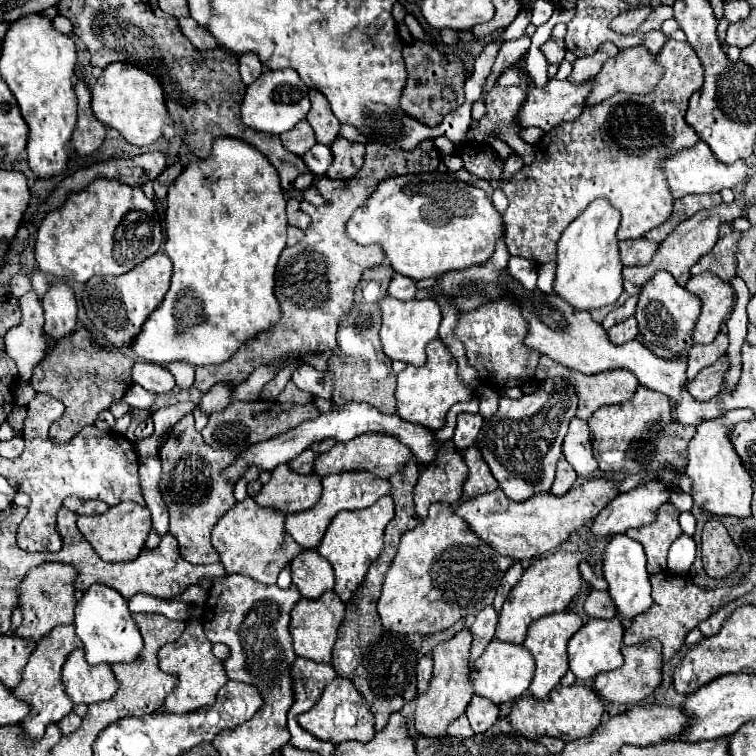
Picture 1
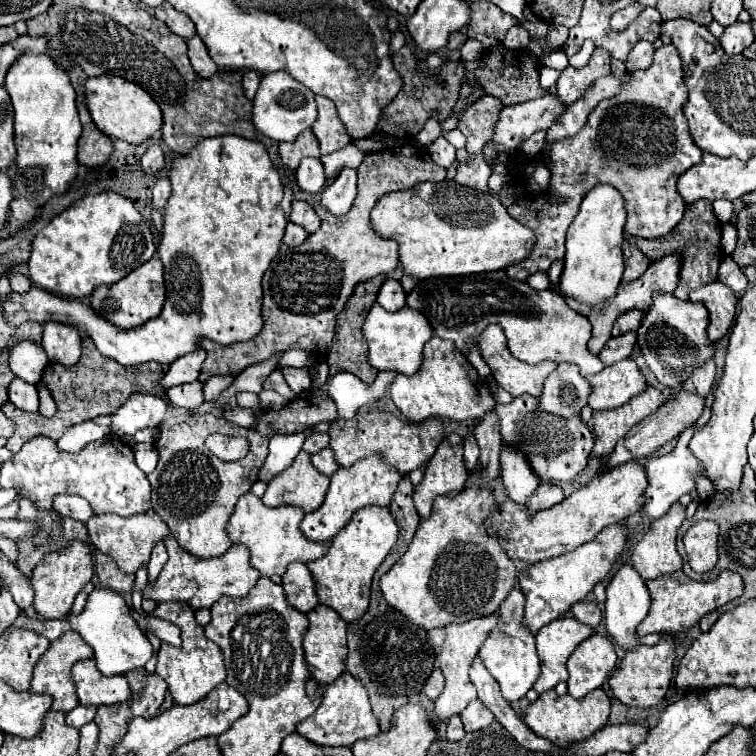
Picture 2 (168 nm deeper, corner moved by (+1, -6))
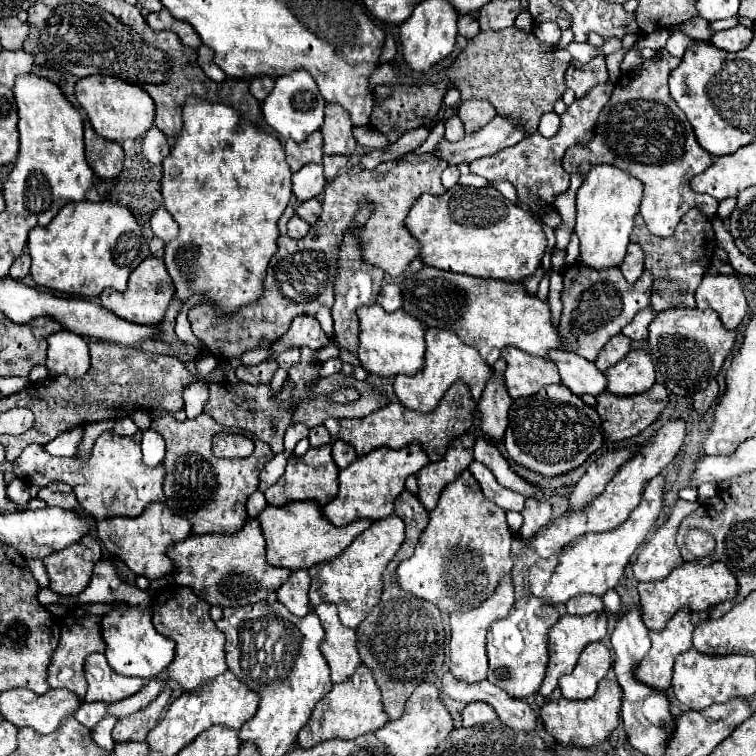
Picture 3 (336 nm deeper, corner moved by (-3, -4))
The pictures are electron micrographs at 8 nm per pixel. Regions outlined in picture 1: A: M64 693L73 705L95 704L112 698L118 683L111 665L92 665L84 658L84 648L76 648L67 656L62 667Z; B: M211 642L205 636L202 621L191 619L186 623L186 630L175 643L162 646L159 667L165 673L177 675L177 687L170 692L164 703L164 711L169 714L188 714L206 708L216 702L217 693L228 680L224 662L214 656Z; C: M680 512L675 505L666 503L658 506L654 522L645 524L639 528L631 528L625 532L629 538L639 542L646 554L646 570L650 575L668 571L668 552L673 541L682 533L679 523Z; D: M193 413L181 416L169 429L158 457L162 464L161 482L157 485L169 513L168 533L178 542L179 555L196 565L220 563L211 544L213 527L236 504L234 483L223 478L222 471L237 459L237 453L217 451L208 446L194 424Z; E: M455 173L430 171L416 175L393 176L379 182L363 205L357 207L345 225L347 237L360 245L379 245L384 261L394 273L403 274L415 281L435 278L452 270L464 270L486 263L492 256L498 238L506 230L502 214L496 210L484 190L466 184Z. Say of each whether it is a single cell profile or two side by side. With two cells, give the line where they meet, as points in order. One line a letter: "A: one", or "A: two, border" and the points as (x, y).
A: one
B: one
C: one
D: one
E: one

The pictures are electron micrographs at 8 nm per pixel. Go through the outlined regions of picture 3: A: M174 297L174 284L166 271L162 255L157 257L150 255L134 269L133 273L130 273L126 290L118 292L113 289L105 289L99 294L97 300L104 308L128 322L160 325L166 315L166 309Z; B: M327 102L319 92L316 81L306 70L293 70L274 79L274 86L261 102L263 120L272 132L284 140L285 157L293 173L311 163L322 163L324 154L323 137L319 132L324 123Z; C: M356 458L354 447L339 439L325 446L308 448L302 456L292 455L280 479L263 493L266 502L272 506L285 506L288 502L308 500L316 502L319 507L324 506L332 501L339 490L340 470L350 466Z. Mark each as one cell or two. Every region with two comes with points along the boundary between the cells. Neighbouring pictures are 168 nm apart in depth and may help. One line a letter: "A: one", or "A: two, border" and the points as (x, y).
A: one
B: two, border (318, 130), (316, 129), (310, 133), (302, 141), (298, 142), (290, 138), (284, 140)
C: two, border (331, 444), (331, 458), (340, 469)

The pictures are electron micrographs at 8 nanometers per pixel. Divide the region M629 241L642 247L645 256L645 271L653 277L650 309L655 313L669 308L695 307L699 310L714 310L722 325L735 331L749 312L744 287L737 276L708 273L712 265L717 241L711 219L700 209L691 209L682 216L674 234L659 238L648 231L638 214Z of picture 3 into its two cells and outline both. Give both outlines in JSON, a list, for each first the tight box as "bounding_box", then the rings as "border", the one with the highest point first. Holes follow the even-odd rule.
[{"bounding_box":[629,209,717,313],"border":[[[691,209],[682,216],[674,234],[659,238],[648,231],[638,214],[629,241],[642,247],[645,256],[645,271],[653,277],[650,309],[655,313],[669,308],[696,307],[695,291],[712,265],[717,241],[711,219],[700,209]]]},{"bounding_box":[694,273,749,331],"border":[[[706,273],[694,297],[699,310],[714,310],[722,325],[735,331],[749,312],[744,287],[737,276]]]}]

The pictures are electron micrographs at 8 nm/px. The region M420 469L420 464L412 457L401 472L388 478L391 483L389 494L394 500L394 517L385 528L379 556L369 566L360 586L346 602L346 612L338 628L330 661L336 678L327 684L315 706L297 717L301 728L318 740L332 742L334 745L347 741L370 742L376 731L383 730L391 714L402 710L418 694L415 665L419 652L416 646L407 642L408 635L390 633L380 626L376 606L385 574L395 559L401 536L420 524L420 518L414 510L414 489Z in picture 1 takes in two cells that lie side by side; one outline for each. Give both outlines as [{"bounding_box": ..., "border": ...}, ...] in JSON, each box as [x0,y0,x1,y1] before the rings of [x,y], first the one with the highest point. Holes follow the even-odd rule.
[{"bounding_box":[330,457,420,731],"border":[[[412,457],[401,472],[388,478],[388,482],[391,483],[389,494],[394,500],[394,517],[385,528],[383,548],[379,556],[369,566],[360,586],[346,602],[346,612],[338,628],[330,661],[336,676],[351,680],[357,692],[363,696],[364,701],[367,701],[368,710],[371,710],[374,716],[375,731],[383,730],[391,714],[402,710],[403,706],[415,699],[418,694],[415,665],[420,656],[419,652],[416,646],[407,642],[408,635],[390,633],[380,626],[376,606],[385,574],[395,559],[401,536],[420,524],[420,518],[414,510],[414,489],[420,476],[420,469],[420,464]]]},{"bounding_box":[297,676,376,745],"border":[[[340,676],[327,684],[315,706],[299,714],[297,721],[301,728],[318,740],[332,742],[334,745],[347,741],[370,742],[376,734],[374,716],[368,710],[367,701],[357,692],[351,680]]]}]

